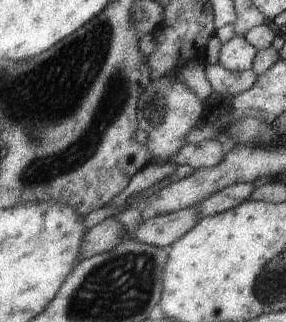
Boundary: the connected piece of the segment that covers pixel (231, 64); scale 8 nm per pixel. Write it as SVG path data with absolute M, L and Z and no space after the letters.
M236 35L222 44L217 63L231 72L252 70L258 52L244 36Z

